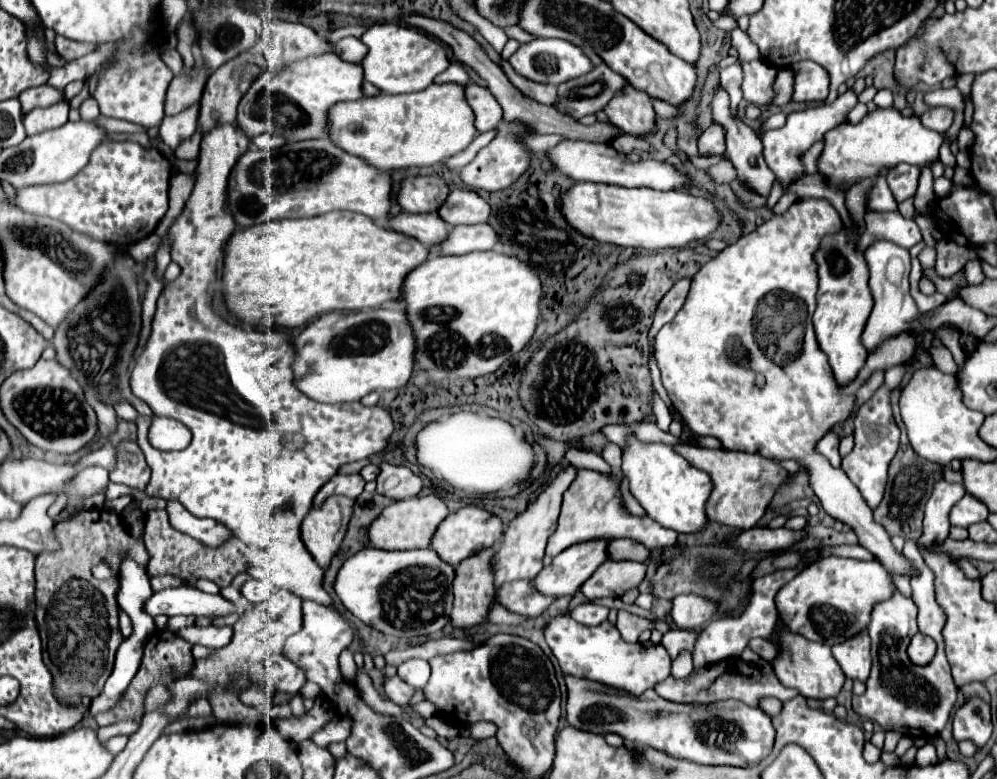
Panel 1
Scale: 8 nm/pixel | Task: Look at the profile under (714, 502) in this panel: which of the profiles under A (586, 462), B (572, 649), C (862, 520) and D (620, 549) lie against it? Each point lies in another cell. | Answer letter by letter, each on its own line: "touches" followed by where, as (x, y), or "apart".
A: apart
B: apart
C: touches (749, 452)
D: apart

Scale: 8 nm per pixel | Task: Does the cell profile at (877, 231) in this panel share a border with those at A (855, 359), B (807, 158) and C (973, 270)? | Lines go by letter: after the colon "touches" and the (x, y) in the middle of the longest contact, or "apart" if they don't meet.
A: touches (857, 248)
B: apart
C: apart

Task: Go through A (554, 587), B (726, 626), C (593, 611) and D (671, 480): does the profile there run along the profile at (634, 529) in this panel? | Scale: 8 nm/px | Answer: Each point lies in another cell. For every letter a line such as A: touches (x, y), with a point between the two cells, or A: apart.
A: touches (580, 542)
B: apart
C: apart
D: touches (662, 525)

